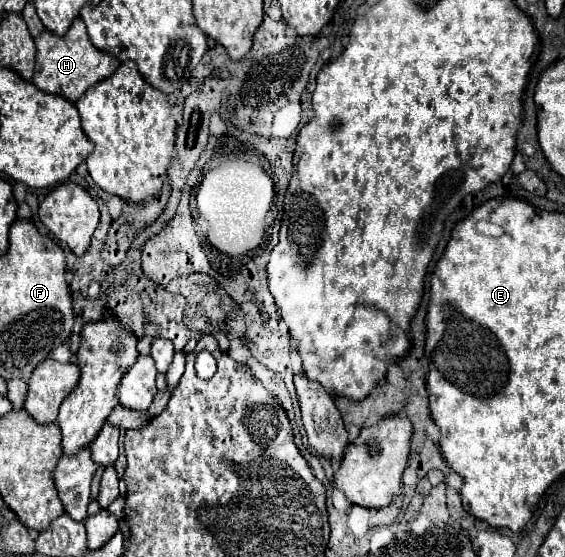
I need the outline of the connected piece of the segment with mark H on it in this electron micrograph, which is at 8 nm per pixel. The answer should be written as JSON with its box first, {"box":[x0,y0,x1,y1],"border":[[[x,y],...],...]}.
{"box":[33,17,119,103],"border":[[[81,17],[73,21],[73,25],[63,37],[53,35],[51,31],[43,31],[39,37],[35,37],[35,47],[37,47],[37,61],[35,61],[33,85],[45,93],[63,95],[71,103],[75,103],[89,87],[113,75],[113,71],[117,71],[119,67],[117,59],[105,55],[103,51],[97,51],[91,45]]]}

